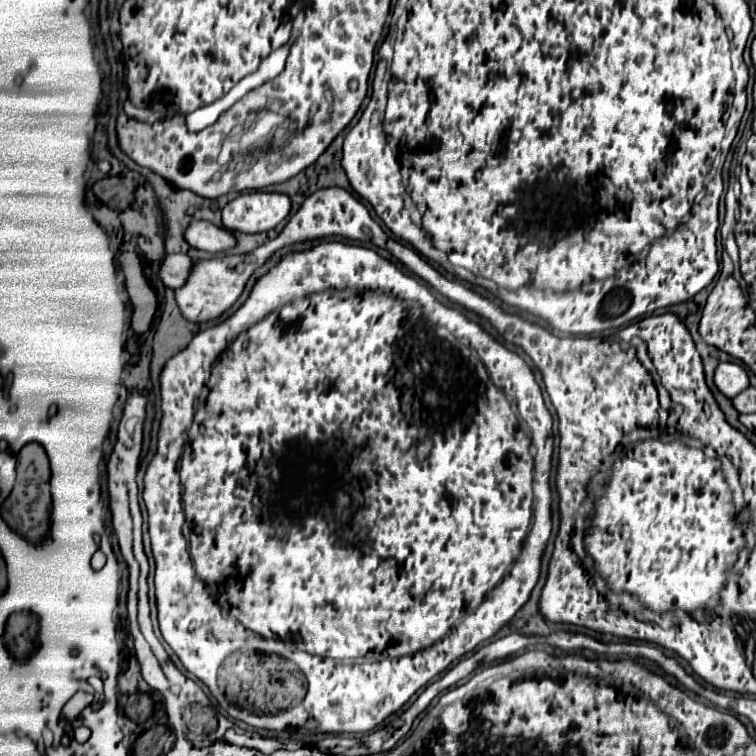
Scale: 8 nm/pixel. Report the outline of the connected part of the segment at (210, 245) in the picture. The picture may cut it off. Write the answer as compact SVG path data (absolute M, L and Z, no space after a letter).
M192 220L184 232L184 238L190 246L204 252L212 252L212 254L230 250L236 244L234 234L204 220Z

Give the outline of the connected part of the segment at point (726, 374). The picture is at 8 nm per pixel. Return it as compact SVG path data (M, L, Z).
M720 362L716 366L714 384L728 398L740 394L742 390L746 390L750 386L748 372L740 364L734 364L734 362Z

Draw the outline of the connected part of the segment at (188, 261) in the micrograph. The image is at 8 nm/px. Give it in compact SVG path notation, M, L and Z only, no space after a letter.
M164 254L158 268L158 278L166 288L180 288L192 268L192 258L186 254Z

